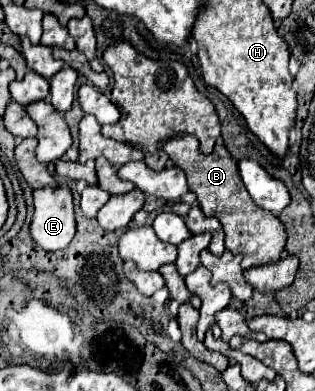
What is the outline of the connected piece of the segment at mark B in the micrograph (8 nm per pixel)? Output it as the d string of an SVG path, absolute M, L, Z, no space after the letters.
M181 135L169 139L163 149L169 153L169 159L185 171L189 179L189 189L197 195L199 207L205 211L205 215L215 215L221 221L225 229L225 247L233 253L243 255L243 269L267 261L277 261L281 257L281 251L285 249L287 241L285 227L273 213L253 203L241 181L237 161L231 157L225 145L215 145L211 155L203 155L199 151L199 141L195 139L195 135Z

